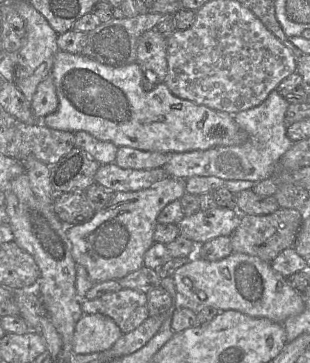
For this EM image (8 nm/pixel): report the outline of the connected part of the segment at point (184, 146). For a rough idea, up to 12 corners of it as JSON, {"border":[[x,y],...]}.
{"border":[[59,50],[40,122],[161,153],[236,146],[232,115]]}

